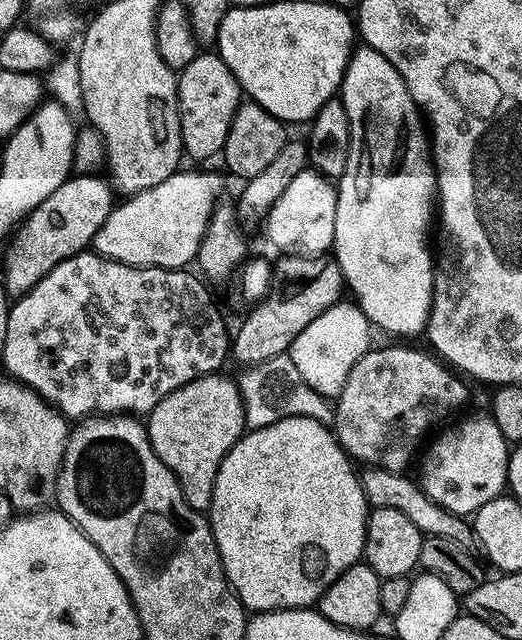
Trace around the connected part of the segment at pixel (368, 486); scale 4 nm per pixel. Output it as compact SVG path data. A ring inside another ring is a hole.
M363 468L360 480L367 506L375 509L392 507L396 511L404 511L404 515L408 515L408 519L412 519L412 523L416 523L416 527L425 536L452 539L452 543L460 543L464 548L473 550L476 545L473 524L463 514L453 513L440 507L440 503L433 501L415 478L413 481L406 476L410 475L405 472L392 473L387 469Z

